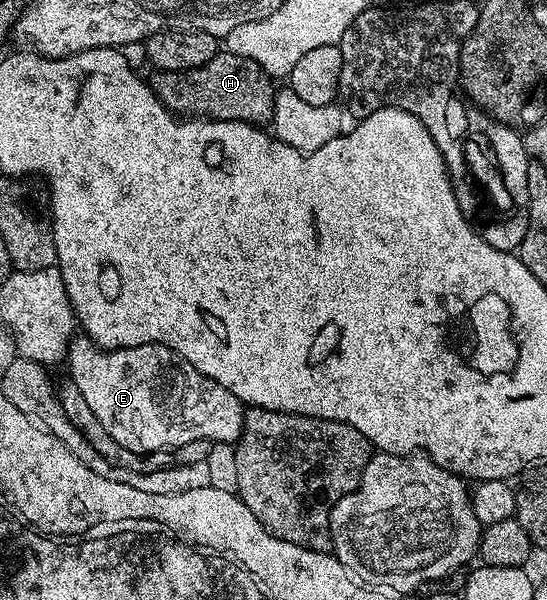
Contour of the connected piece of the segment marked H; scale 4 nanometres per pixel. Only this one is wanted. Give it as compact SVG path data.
M220 52L209 60L209 64L198 66L192 70L161 70L152 73L149 85L155 95L163 101L163 107L176 116L202 116L212 122L229 120L230 122L249 122L252 124L267 124L271 121L273 100L277 89L276 83L271 83L271 74L259 67L258 62L245 56L237 56Z

